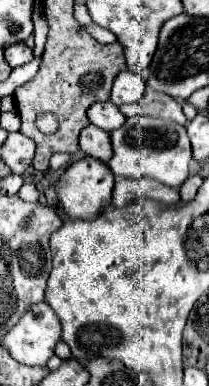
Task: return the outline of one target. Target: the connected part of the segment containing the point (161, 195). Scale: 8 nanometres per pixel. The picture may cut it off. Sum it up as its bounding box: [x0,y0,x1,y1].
[112,178,180,208]

